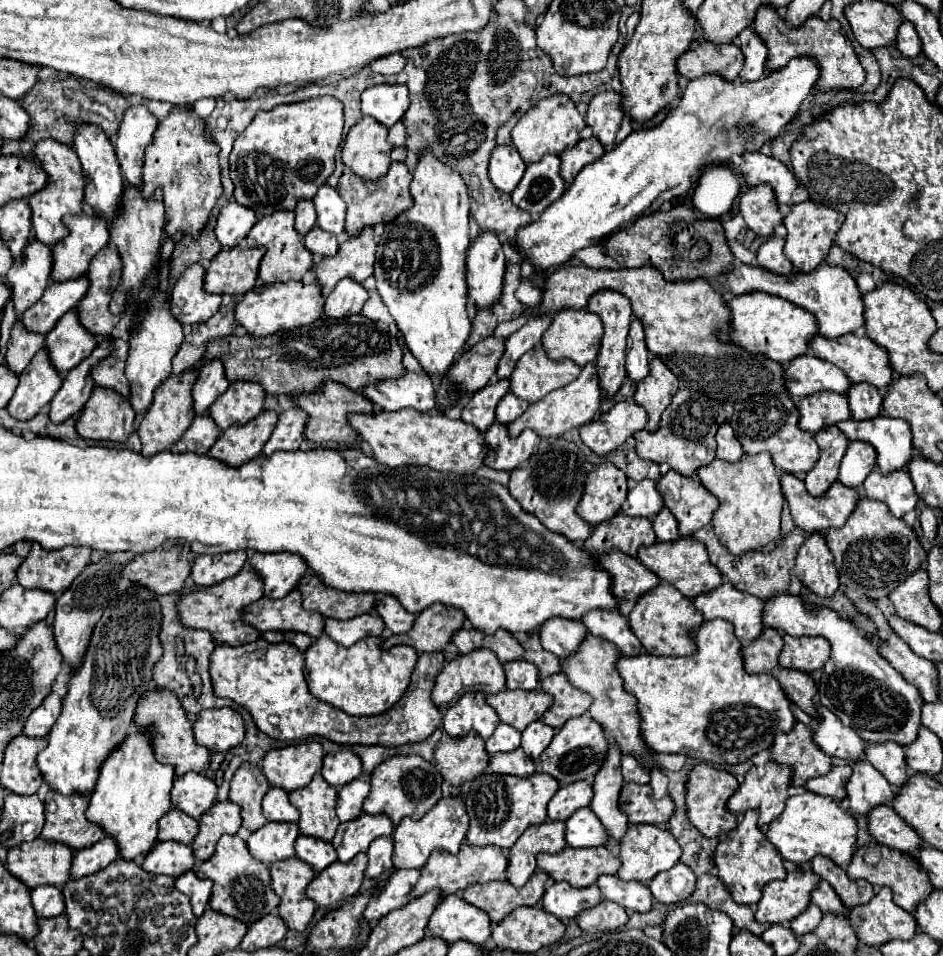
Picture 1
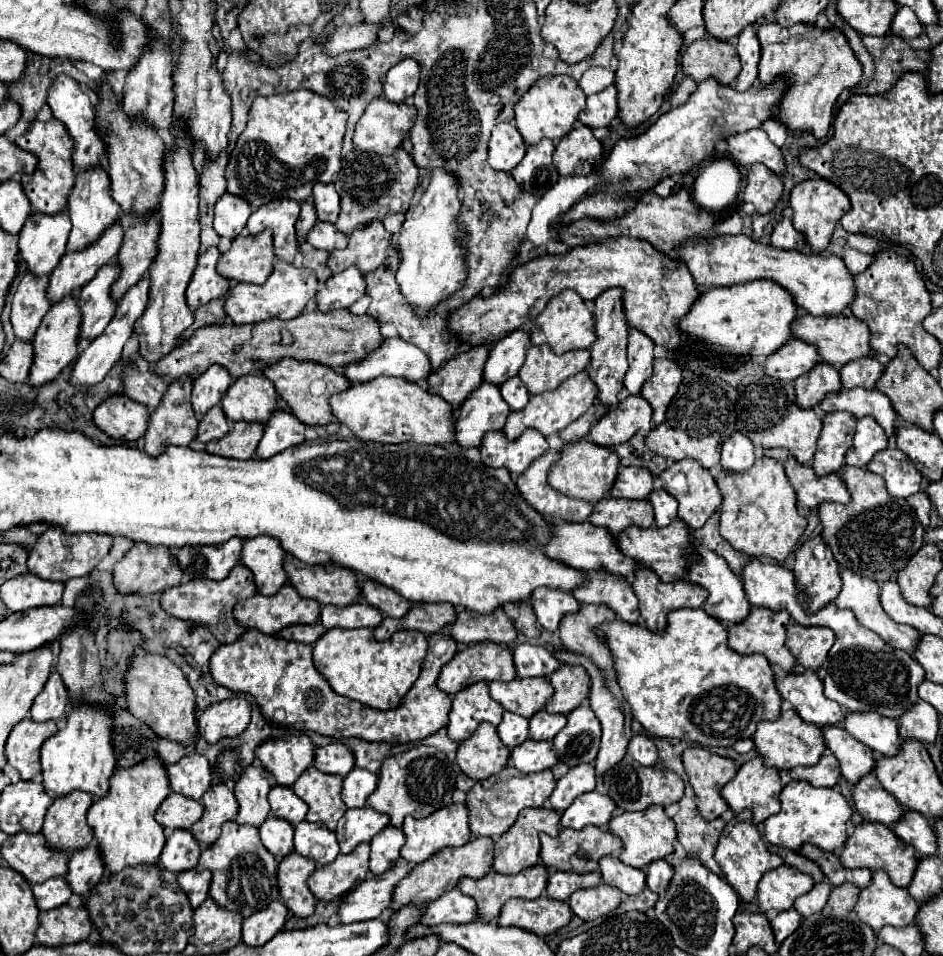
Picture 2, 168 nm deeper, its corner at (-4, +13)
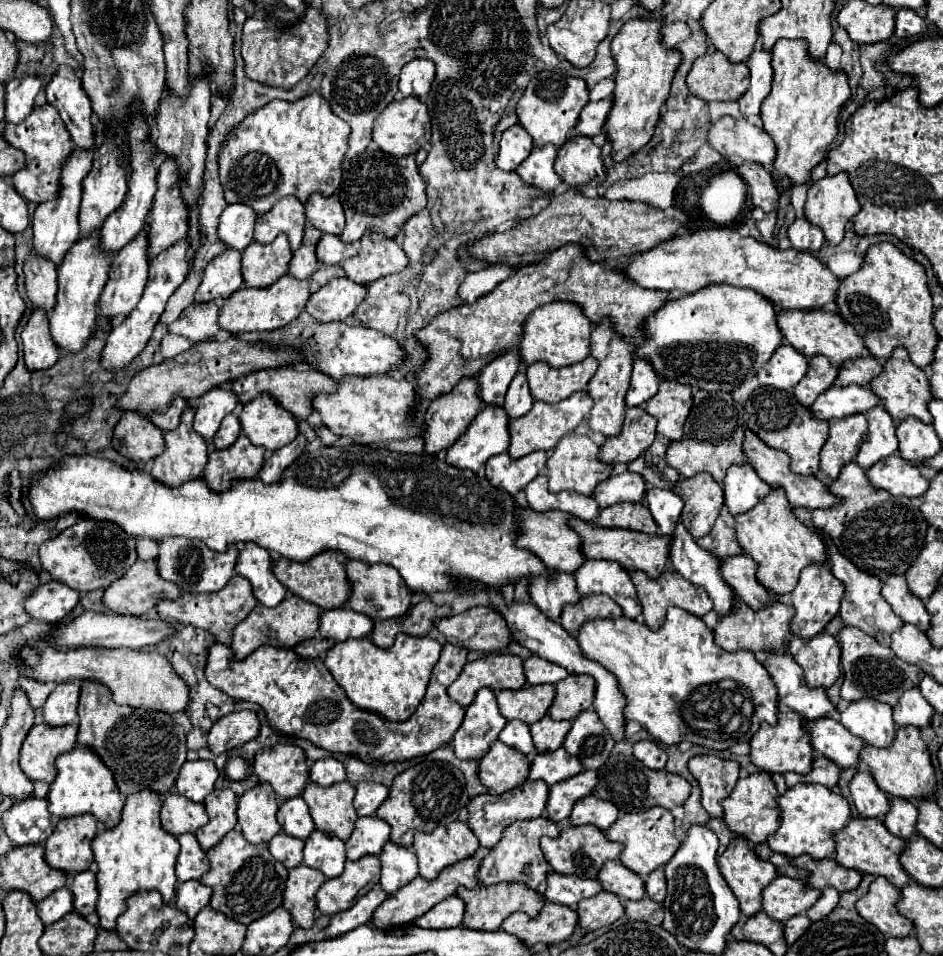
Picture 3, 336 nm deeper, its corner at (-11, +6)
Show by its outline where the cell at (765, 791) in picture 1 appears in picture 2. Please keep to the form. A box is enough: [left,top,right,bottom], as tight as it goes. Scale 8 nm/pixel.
[721,756,781,824]

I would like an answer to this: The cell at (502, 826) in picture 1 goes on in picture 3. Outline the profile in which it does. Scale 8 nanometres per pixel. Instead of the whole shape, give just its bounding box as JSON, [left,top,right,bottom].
[468,781,548,847]

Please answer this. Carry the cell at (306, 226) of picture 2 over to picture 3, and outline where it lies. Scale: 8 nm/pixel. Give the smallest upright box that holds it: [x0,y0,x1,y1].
[288,225,322,279]

